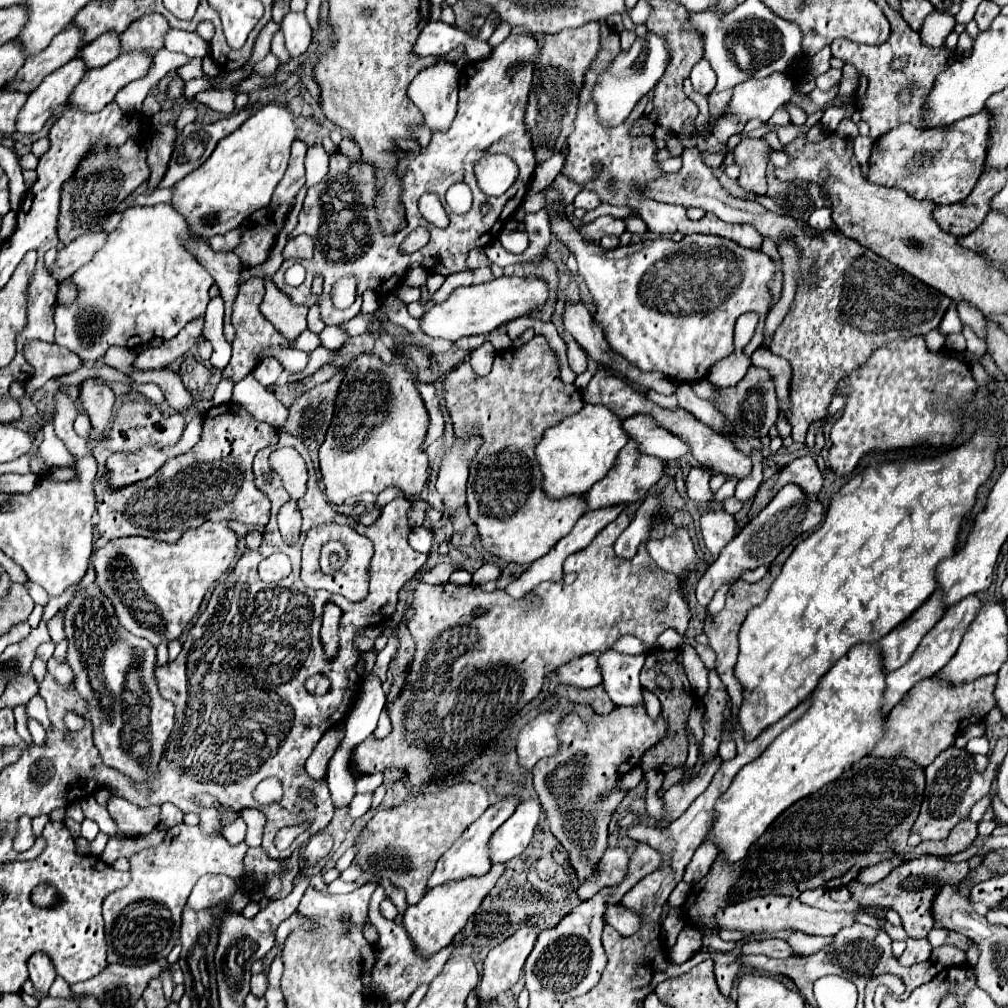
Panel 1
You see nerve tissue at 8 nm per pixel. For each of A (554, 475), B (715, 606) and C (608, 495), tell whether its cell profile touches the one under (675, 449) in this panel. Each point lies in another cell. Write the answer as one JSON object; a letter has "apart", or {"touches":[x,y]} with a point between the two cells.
{"A":{"touches":[626,430]},"B":"apart","C":{"touches":[646,452]}}

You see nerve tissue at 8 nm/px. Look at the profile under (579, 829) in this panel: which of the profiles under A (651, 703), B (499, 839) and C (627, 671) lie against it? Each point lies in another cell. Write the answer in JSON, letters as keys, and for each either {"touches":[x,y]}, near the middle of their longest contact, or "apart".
{"A":{"touches":[649,715]},"B":{"touches":[540,805]},"C":{"touches":[630,706]}}

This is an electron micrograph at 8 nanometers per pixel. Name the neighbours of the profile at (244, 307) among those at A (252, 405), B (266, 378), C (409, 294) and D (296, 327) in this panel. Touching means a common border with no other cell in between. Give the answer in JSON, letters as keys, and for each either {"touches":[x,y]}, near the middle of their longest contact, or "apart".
{"A":{"touches":[244,377]},"B":{"touches":[270,357]},"C":"apart","D":{"touches":[266,317]}}

